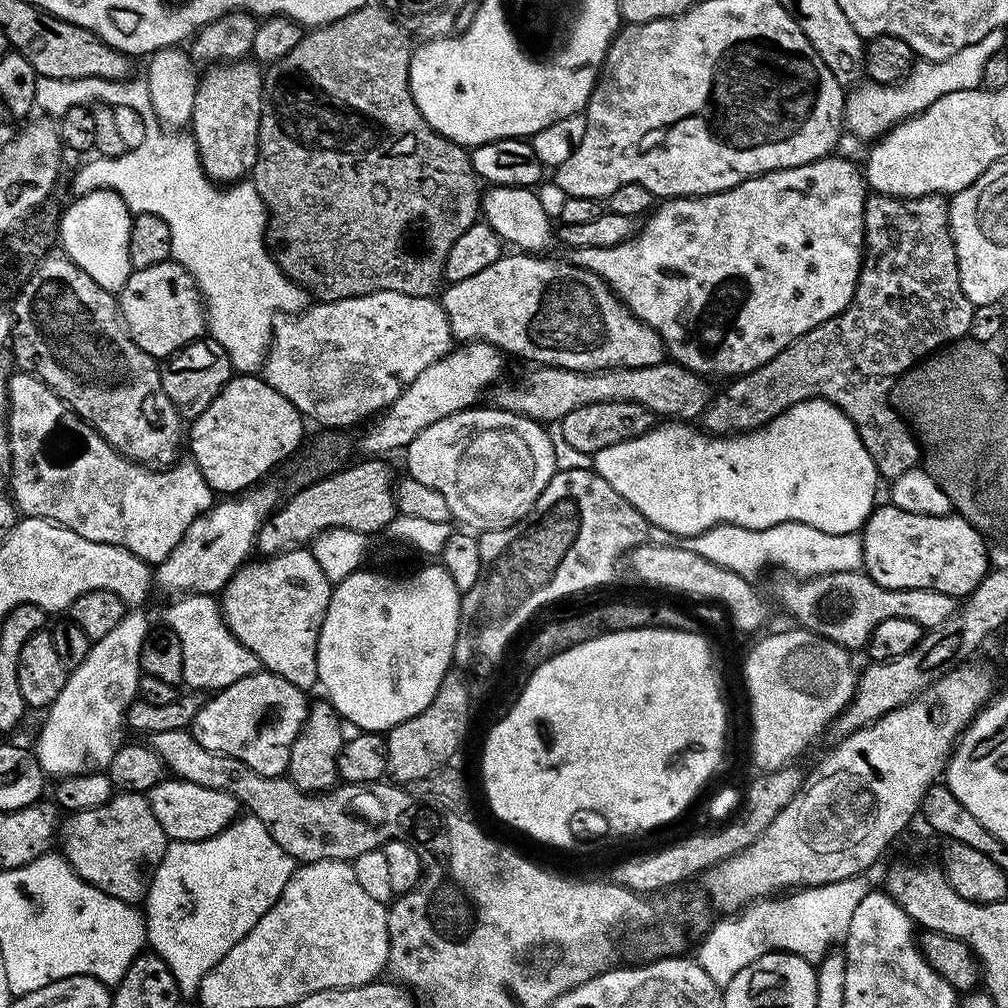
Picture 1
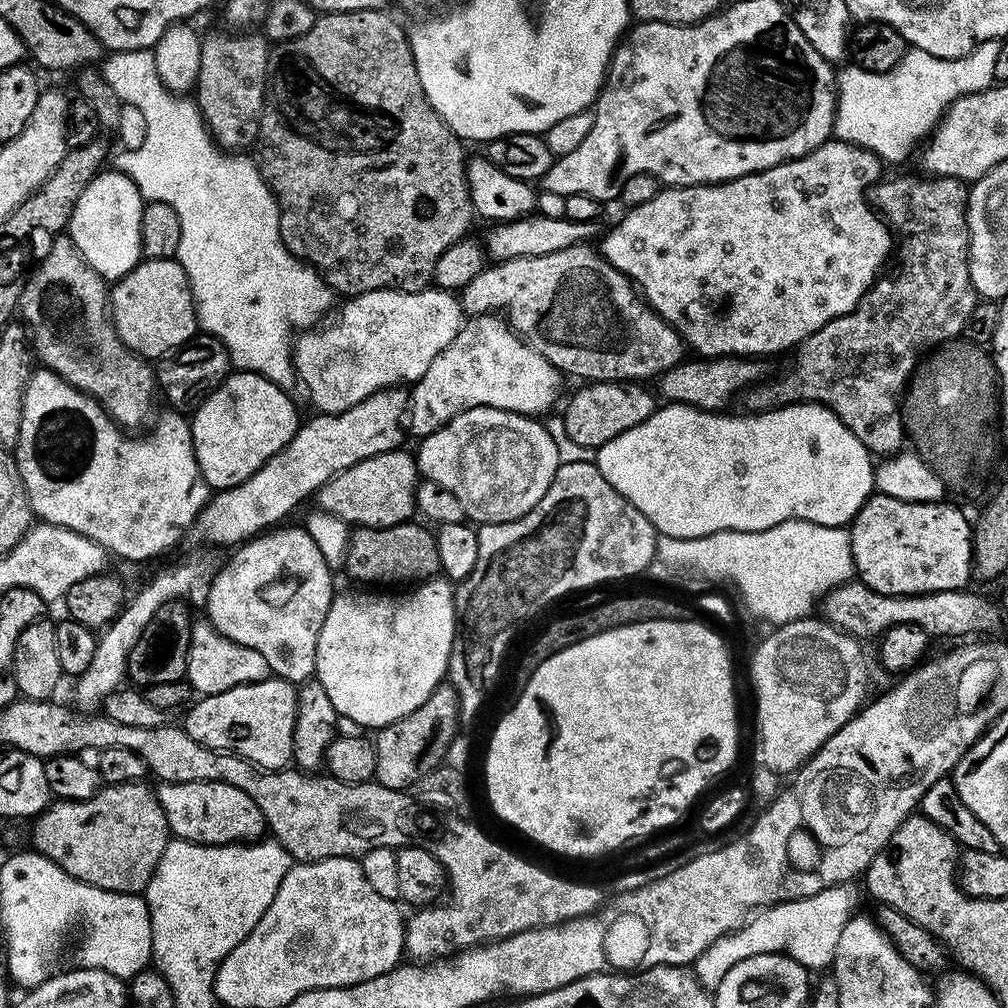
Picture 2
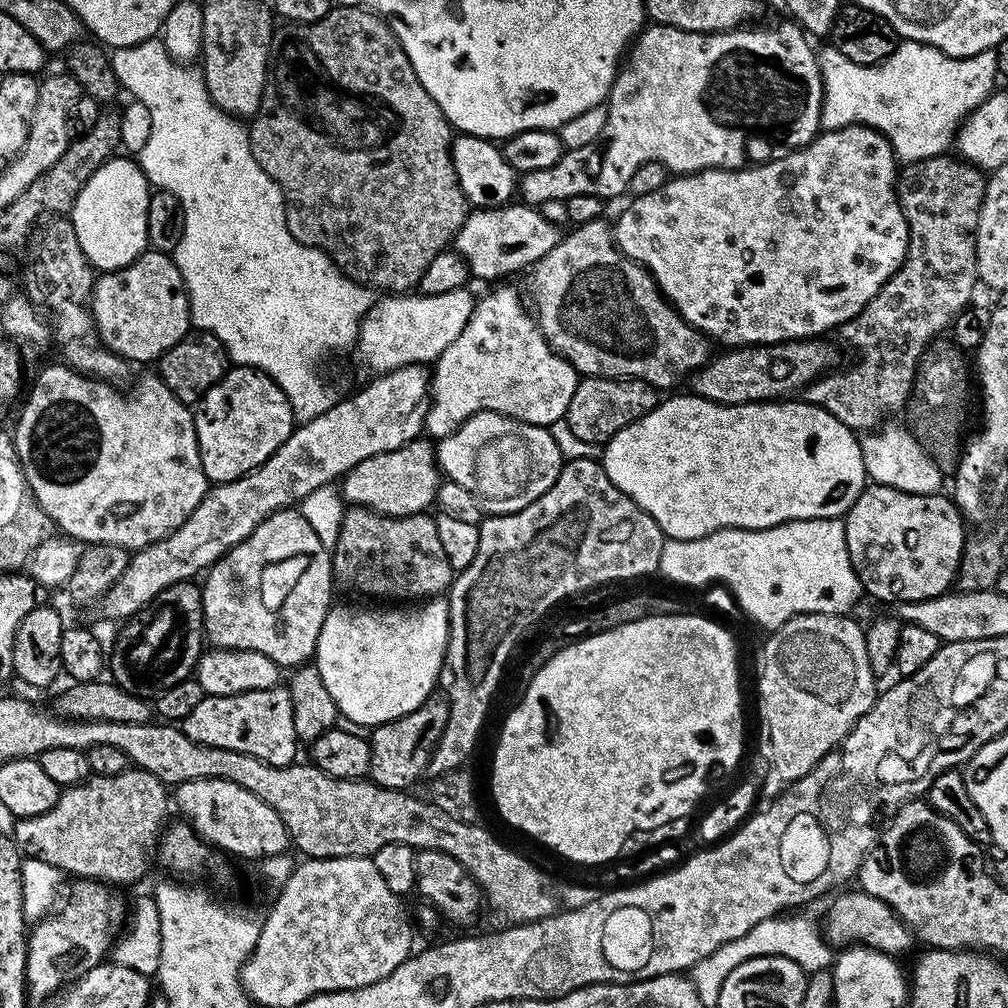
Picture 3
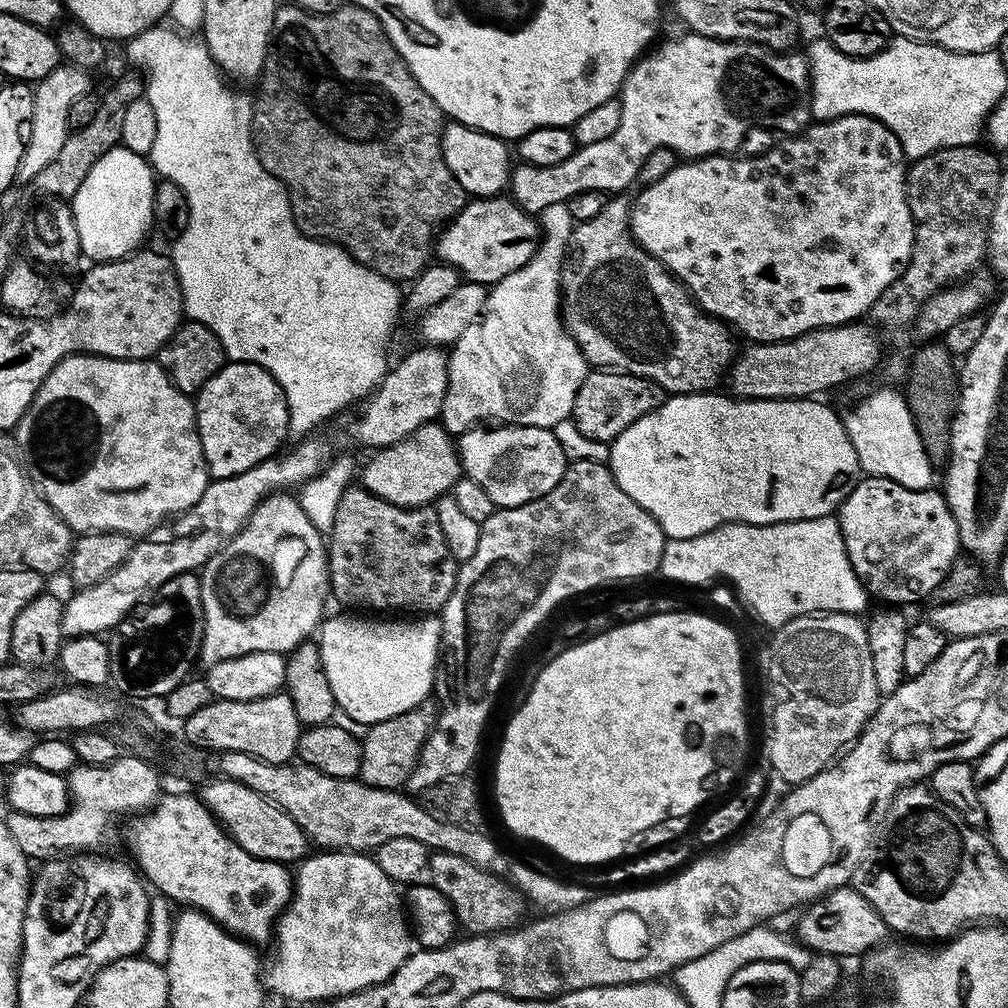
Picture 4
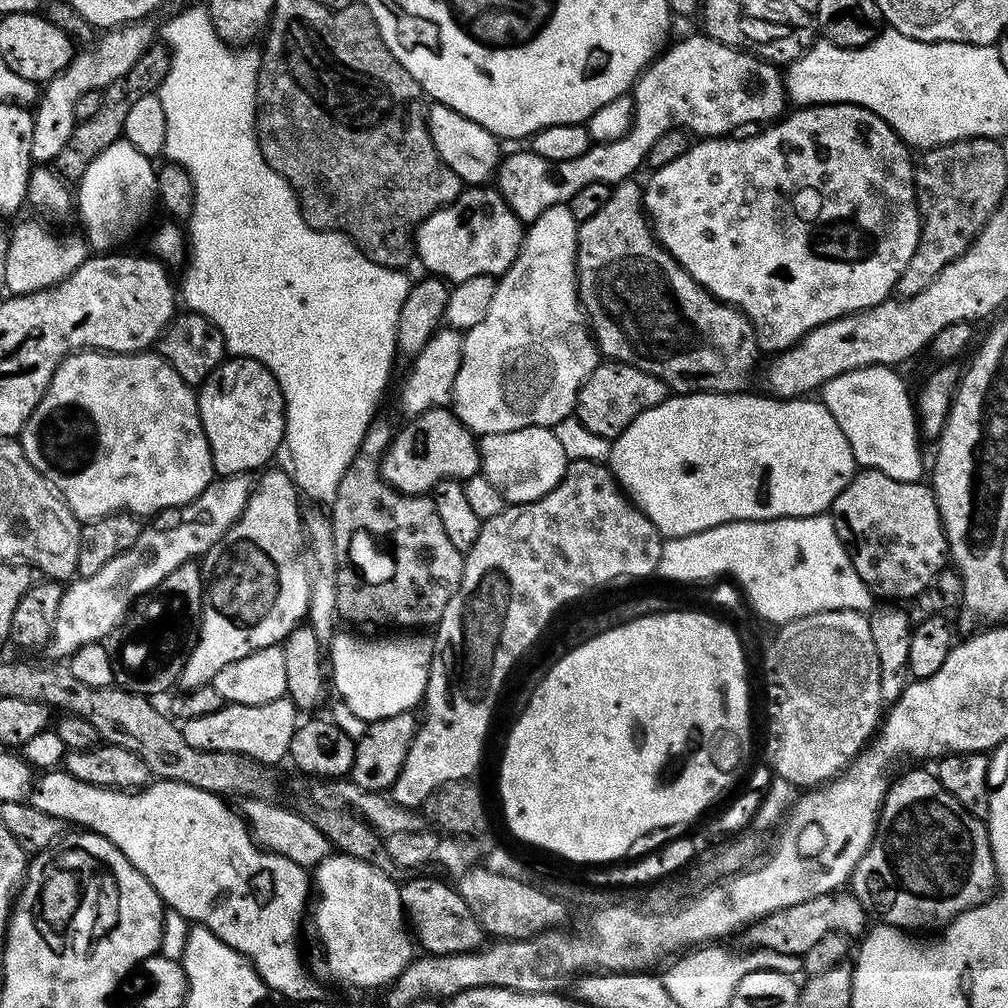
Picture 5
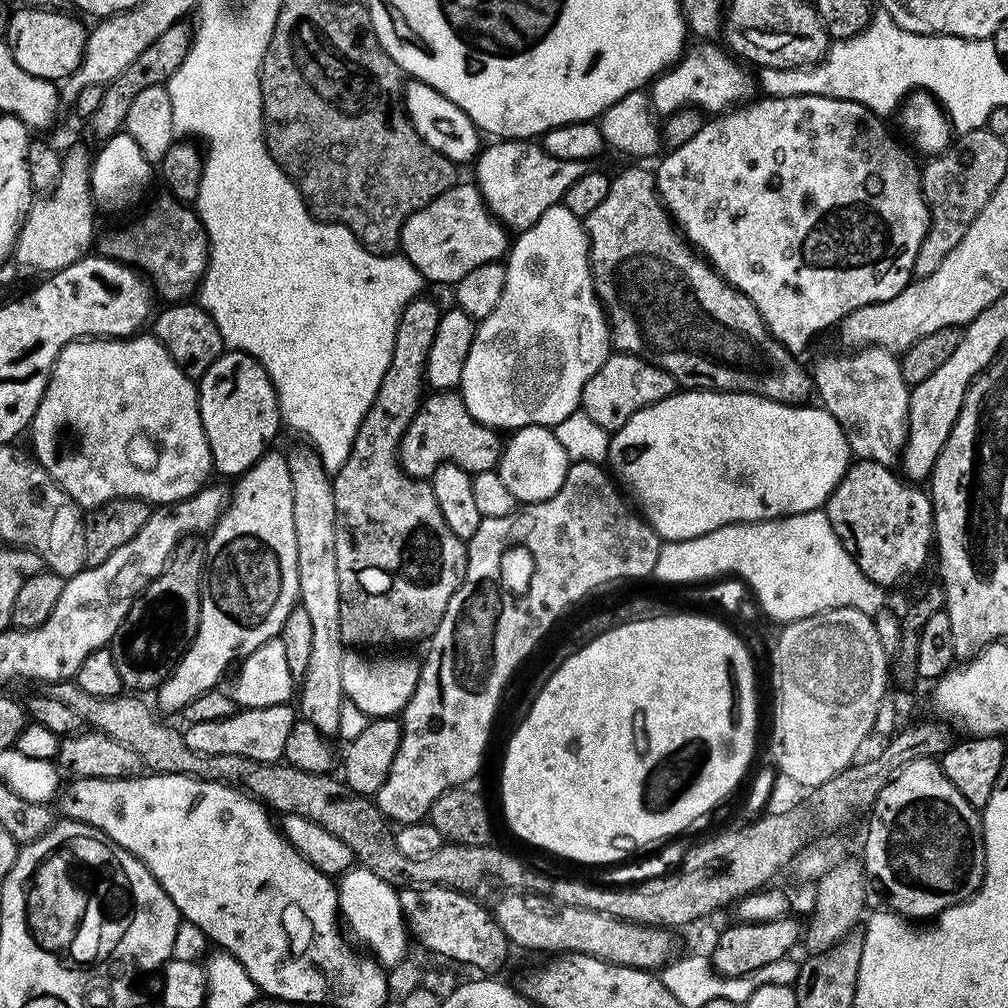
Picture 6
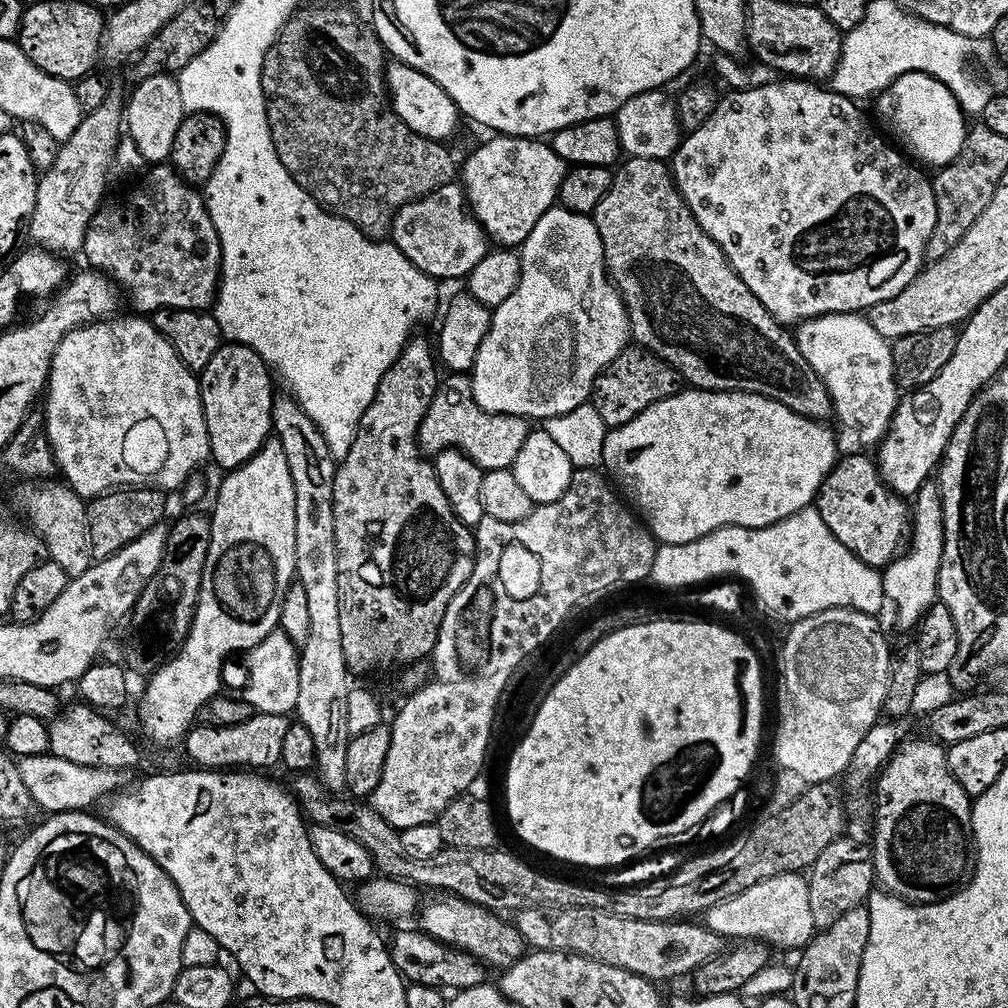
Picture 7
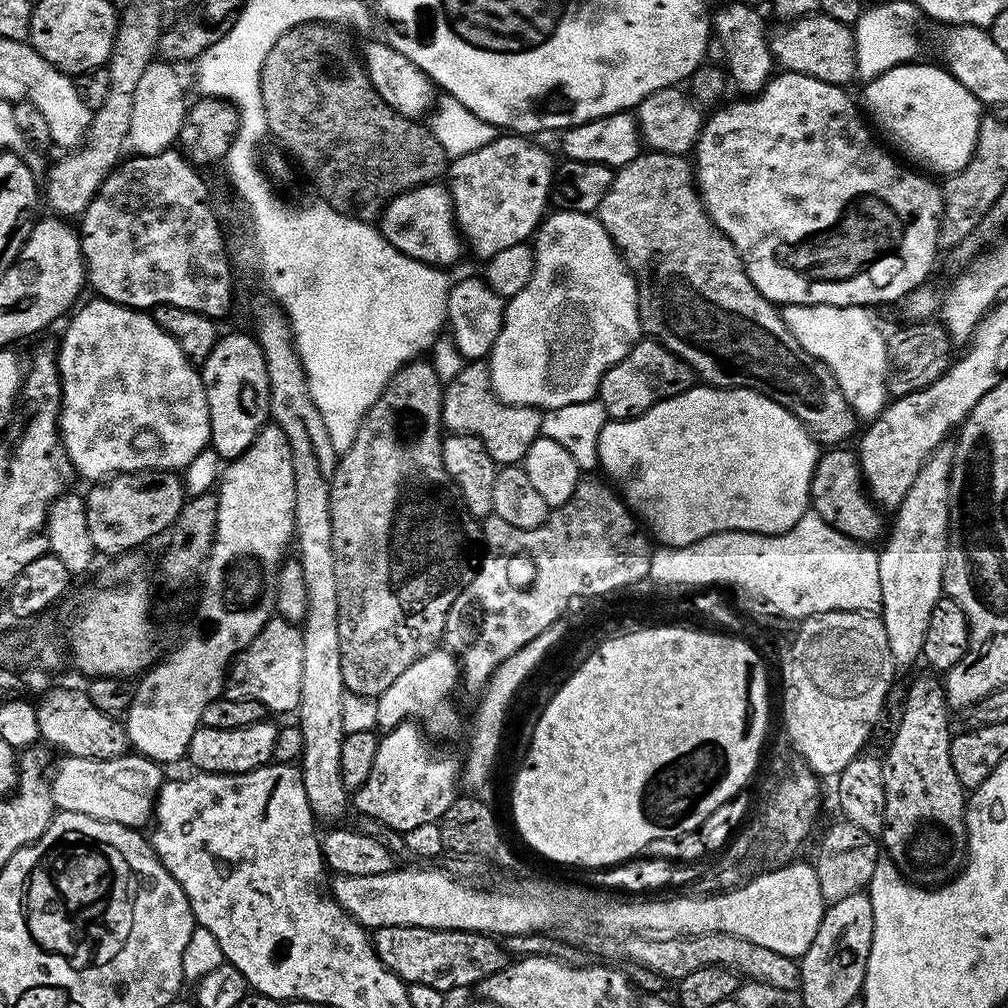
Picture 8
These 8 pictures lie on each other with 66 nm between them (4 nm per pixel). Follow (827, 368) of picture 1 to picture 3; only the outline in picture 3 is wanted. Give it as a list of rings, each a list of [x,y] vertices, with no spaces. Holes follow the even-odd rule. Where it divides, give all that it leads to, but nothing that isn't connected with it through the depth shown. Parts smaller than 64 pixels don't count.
[[[952,154],[943,156],[931,156],[925,160],[919,160],[913,164],[904,164],[899,169],[898,179],[896,181],[896,196],[900,199],[902,206],[902,214],[906,218],[906,226],[908,227],[908,249],[904,255],[904,264],[901,268],[889,278],[882,286],[882,290],[878,290],[878,294],[874,298],[870,298],[870,302],[856,315],[850,318],[845,324],[840,325],[838,335],[857,352],[856,361],[849,366],[845,372],[841,370],[832,370],[827,374],[819,377],[807,388],[803,389],[802,396],[809,404],[817,404],[820,408],[824,408],[830,414],[834,414],[834,418],[838,418],[838,422],[842,422],[853,432],[857,434],[867,434],[883,425],[886,418],[891,412],[896,412],[905,407],[908,402],[908,396],[912,393],[912,384],[916,381],[916,370],[920,367],[920,361],[924,359],[931,343],[941,334],[947,333],[951,329],[952,324],[956,320],[956,315],[966,307],[973,303],[972,291],[978,288],[978,277],[976,274],[976,231],[978,230],[978,214],[980,207],[984,201],[984,191],[988,181],[985,173],[977,168],[974,164],[969,164],[963,158],[957,158]]]

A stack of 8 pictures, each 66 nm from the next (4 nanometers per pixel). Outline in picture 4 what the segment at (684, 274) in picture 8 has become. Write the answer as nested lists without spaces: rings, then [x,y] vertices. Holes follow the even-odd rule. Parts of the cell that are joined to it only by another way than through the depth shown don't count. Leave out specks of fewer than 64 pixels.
[[[624,198],[605,199],[601,212],[573,227],[560,271],[564,326],[593,369],[629,372],[650,378],[668,394],[715,389],[738,355],[737,337],[723,320],[703,312],[668,268],[637,244],[628,228],[629,201],[620,199]]]

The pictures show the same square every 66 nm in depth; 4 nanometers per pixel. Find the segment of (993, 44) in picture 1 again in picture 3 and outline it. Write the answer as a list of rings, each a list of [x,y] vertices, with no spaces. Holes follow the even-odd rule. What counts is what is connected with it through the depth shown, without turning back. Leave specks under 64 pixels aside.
[[[901,39],[894,54],[890,54],[881,64],[859,64],[850,62],[850,58],[846,58],[846,54],[834,46],[827,47],[821,47],[818,52],[824,83],[821,129],[829,132],[851,124],[864,124],[881,132],[890,142],[897,161],[904,164],[945,155],[953,147],[961,123],[986,97],[992,95],[998,84],[995,51],[973,56],[948,56],[929,44]]]

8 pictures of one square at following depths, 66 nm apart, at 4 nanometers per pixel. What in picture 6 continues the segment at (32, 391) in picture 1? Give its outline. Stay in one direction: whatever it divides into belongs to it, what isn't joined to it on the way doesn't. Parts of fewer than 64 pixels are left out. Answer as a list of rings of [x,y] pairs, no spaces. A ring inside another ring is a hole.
[[[137,334],[127,338],[85,338],[70,341],[54,362],[48,385],[42,394],[42,402],[30,425],[31,436],[32,448],[36,451],[35,463],[42,465],[50,474],[50,478],[54,478],[59,488],[66,494],[70,494],[72,501],[84,510],[95,510],[101,504],[108,504],[111,500],[122,498],[143,500],[152,506],[176,504],[205,487],[210,480],[208,475],[213,475],[214,472],[210,446],[206,442],[206,430],[202,426],[200,417],[200,394],[197,381],[182,374],[182,370],[178,370],[174,358],[166,354],[166,350],[151,334]]]

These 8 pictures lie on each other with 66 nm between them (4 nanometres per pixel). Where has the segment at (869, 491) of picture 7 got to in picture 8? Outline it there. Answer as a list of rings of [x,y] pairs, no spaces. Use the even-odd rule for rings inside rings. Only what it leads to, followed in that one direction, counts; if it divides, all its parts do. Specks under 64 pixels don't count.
[[[832,446],[819,453],[816,461],[816,469],[810,482],[808,499],[811,511],[816,512],[818,518],[822,518],[822,522],[826,522],[834,530],[841,532],[843,536],[849,536],[851,540],[857,542],[876,542],[872,540],[878,539],[877,541],[879,541],[885,535],[885,513],[879,507],[874,506],[874,501],[869,496],[868,489],[864,483],[864,475],[860,473],[860,457],[853,449],[851,452],[848,446]]]

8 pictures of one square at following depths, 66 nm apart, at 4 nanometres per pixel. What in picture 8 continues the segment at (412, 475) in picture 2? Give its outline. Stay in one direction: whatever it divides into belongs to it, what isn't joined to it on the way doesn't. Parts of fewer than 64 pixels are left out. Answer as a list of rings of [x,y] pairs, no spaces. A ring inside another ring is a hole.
[[[465,363],[464,369],[443,385],[443,390],[444,401],[440,404],[441,425],[449,433],[461,432],[467,436],[477,436],[497,466],[520,464],[533,442],[542,435],[544,412],[539,408],[503,404],[489,385],[487,363]]]

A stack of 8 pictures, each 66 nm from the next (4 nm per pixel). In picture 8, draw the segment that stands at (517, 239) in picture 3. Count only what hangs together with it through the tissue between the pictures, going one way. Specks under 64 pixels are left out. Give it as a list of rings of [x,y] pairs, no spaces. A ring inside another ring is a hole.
[[[433,182],[398,194],[378,217],[380,233],[402,254],[423,264],[449,266],[462,252],[462,237],[456,227],[456,211],[452,209],[452,195],[444,182]]]

